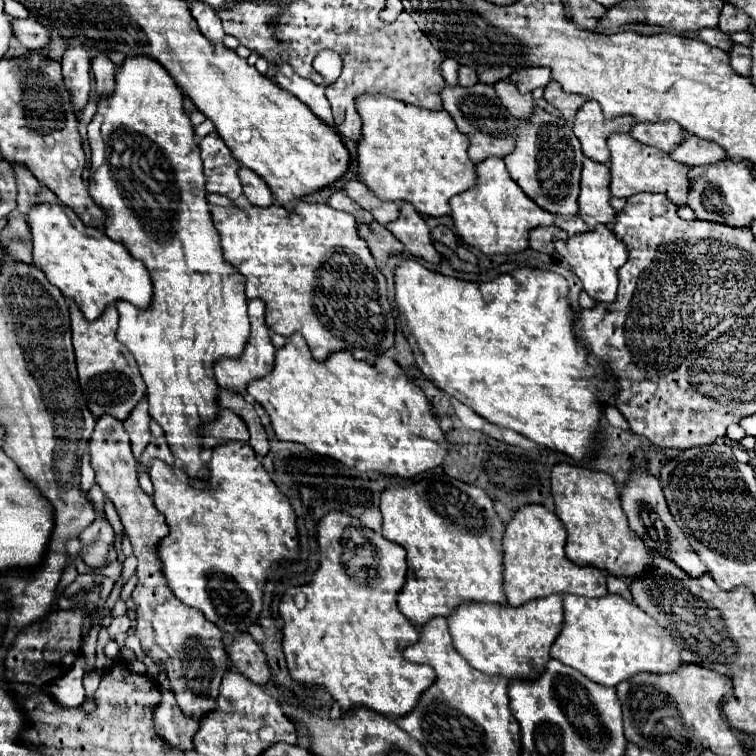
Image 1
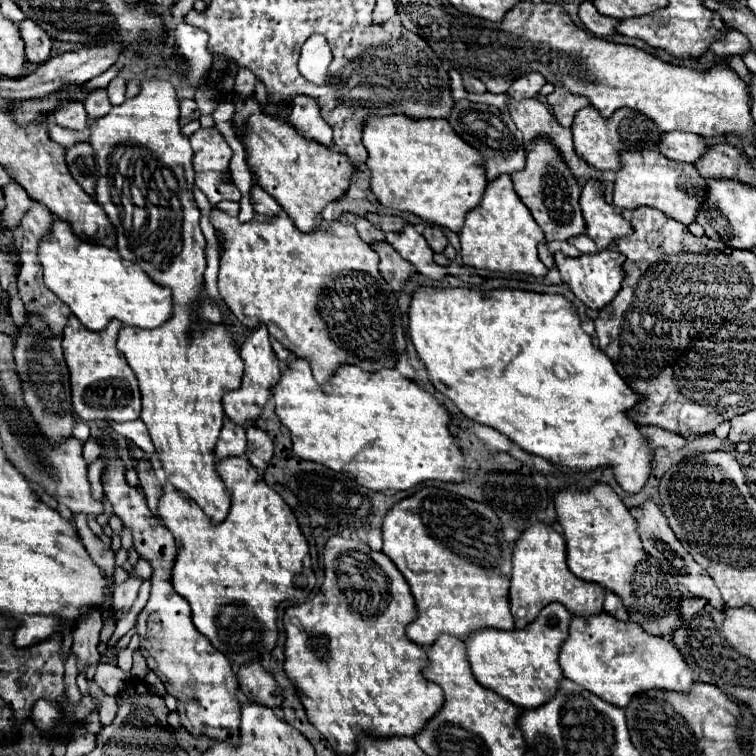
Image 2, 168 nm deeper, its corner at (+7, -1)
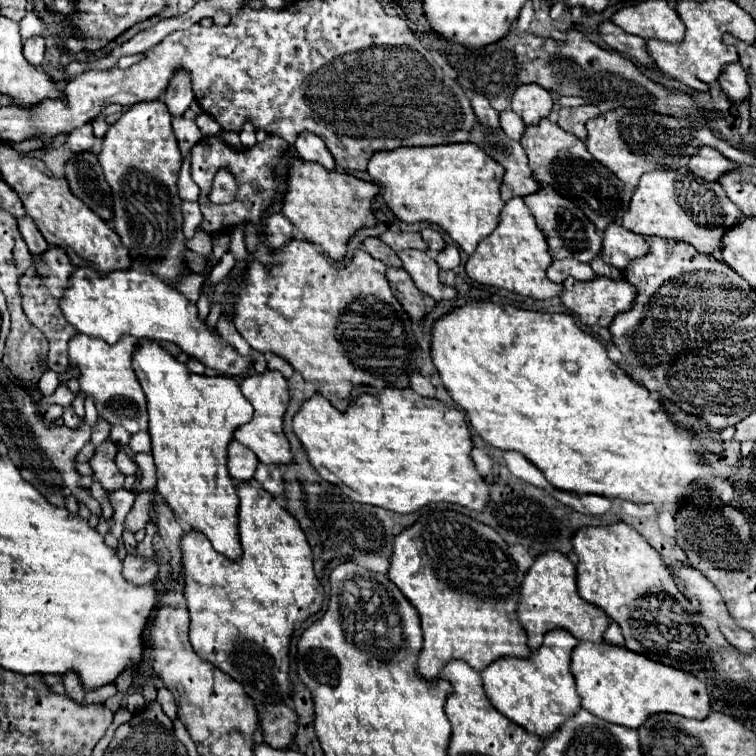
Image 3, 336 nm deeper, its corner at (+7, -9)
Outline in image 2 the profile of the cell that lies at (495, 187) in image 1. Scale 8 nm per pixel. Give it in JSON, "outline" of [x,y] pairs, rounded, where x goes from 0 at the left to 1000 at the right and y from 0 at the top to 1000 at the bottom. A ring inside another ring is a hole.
{"outline":[[[660,233],[647,241],[636,272],[623,278],[607,310],[612,349],[642,354],[649,360],[684,360],[702,365],[721,365],[724,354],[710,341],[710,323],[721,320],[716,302],[705,291],[700,275],[679,251],[676,233]]]}

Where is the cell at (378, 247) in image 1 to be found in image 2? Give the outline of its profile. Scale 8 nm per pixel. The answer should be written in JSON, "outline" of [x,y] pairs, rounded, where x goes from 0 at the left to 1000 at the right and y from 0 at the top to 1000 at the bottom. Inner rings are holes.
{"outline":[[[504,320],[504,323],[493,323],[491,325],[501,341],[504,341],[504,349],[501,349],[501,360],[504,365],[512,370],[512,376],[520,381],[520,384],[528,384],[533,381],[536,373],[541,373],[546,368],[546,362],[552,360],[546,354],[546,349],[541,349],[538,344],[533,344],[522,328],[512,320]]]}

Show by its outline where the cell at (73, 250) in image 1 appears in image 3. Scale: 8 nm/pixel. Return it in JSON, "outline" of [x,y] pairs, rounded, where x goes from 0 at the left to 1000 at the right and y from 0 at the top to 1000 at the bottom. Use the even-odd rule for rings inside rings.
{"outline":[[[112,352],[97,354],[78,405],[83,418],[102,434],[102,439],[134,447],[142,455],[152,455],[160,442],[200,447],[208,452],[229,452],[250,471],[263,474],[271,484],[287,489],[287,495],[300,497],[321,497],[335,479],[335,474],[316,471],[287,442],[279,442],[274,429],[263,423],[261,405],[253,402],[234,381],[226,381],[221,373],[194,360],[171,354],[134,362]]]}

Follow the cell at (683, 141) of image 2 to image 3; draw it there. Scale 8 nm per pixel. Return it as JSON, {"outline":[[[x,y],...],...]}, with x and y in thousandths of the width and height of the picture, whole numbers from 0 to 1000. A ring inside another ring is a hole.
{"outline":[[[925,193],[909,217],[911,228],[933,238],[948,238],[948,233],[954,233],[954,228],[962,228],[964,222],[972,222],[972,214],[962,212],[954,201],[938,193]]]}

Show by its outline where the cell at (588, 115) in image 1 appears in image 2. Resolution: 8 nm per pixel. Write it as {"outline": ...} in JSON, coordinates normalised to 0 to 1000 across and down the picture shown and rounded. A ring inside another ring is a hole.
{"outline":[[[776,140],[769,148],[763,148],[758,161],[758,188],[766,206],[771,206],[784,222],[790,225],[811,225],[816,228],[821,222],[821,201],[835,198],[866,198],[869,185],[874,185],[877,175],[858,159],[853,151],[840,148],[835,143],[816,143],[811,153],[800,156],[792,151],[790,143]]]}

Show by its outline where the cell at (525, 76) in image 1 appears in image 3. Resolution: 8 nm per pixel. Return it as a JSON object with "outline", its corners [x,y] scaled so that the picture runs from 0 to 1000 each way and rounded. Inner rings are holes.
{"outline":[[[692,111],[681,119],[676,146],[684,148],[694,164],[710,164],[710,159],[724,156],[729,148],[729,124],[713,111]]]}

